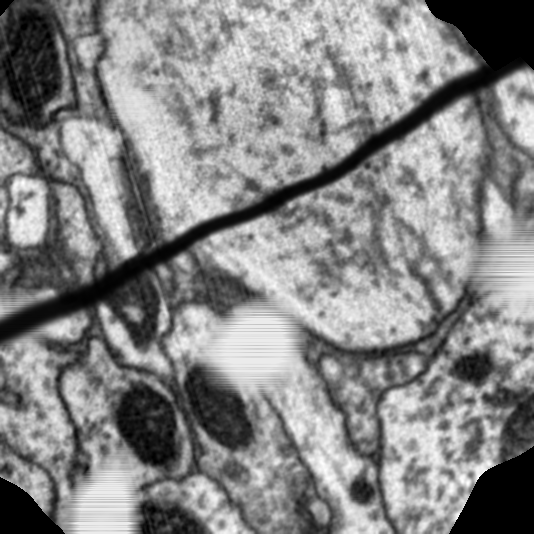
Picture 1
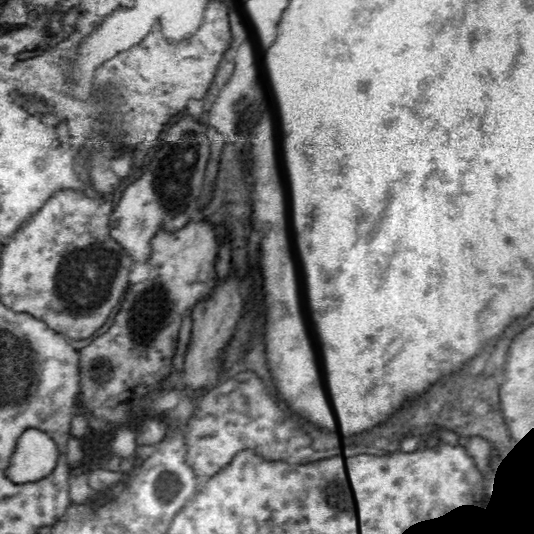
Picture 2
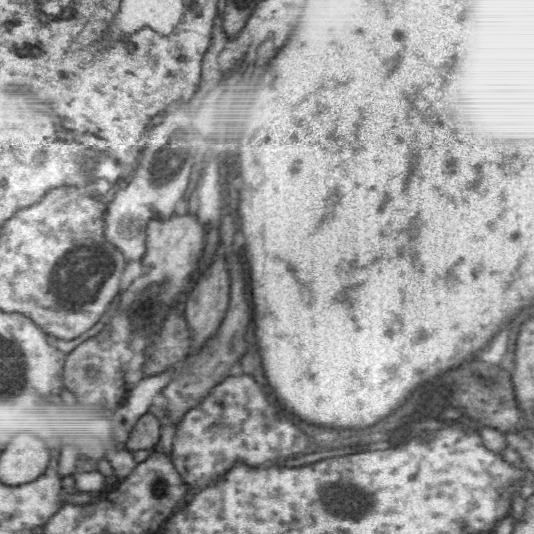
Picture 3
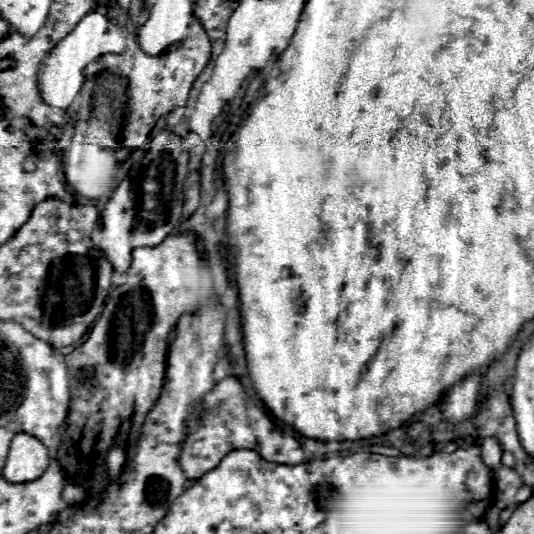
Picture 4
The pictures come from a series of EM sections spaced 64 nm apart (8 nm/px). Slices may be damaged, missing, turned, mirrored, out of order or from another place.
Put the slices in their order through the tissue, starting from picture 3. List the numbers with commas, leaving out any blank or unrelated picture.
3, 2, 4, 1

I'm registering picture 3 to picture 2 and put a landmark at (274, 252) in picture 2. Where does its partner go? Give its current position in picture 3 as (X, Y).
(255, 257)

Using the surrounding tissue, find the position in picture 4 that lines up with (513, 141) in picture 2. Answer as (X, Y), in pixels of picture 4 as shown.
(524, 138)

